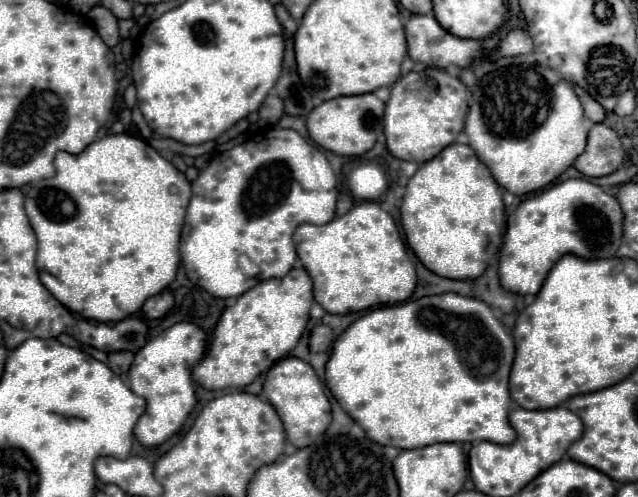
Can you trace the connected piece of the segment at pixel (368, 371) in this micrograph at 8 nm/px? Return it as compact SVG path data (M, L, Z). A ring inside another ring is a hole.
M445 292L441 296L425 296L405 304L375 308L357 318L333 344L325 382L341 408L351 418L355 414L355 422L381 446L423 448L437 442L473 440L511 444L515 432L507 416L513 352L513 338L485 302Z

